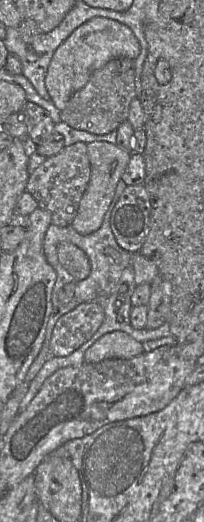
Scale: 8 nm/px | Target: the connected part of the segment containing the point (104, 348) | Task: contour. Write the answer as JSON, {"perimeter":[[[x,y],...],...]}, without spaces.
{"perimeter":[[[113,331],[99,338],[84,354],[86,362],[96,363],[104,359],[129,359],[145,352],[144,344],[124,331]]]}

